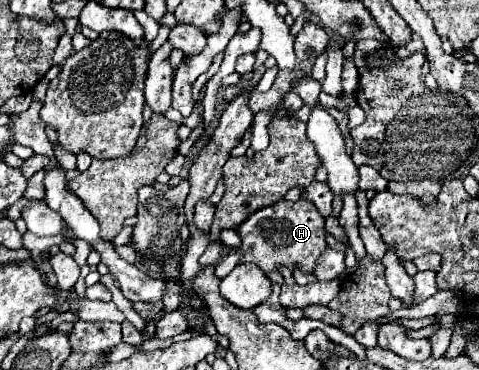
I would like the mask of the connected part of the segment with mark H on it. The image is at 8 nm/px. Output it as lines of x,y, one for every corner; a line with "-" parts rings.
281,199
281,203
273,203
273,207
263,207
261,211
257,211
257,215
249,215
249,219
241,223
241,227
237,229
243,247
229,249
229,255
223,257
217,267
217,277
223,279
241,261
255,263
265,273
275,271
277,263
283,263
289,269
293,265
299,265
301,271
311,273
317,265
321,251
325,251
327,247
323,223
325,219
319,215
315,205
305,199
299,199
297,203

